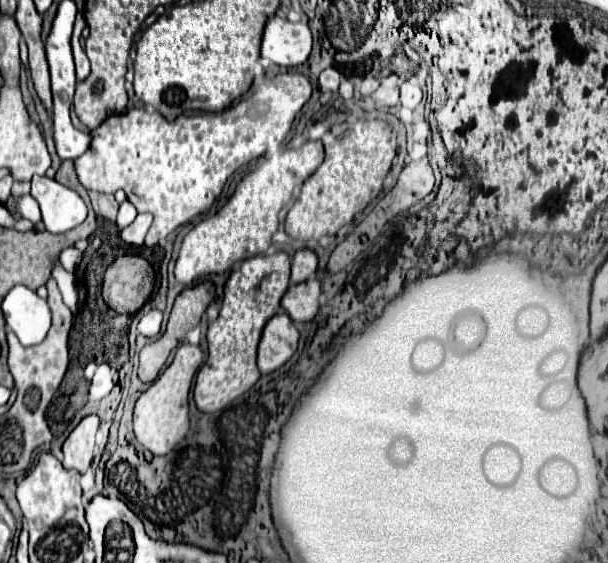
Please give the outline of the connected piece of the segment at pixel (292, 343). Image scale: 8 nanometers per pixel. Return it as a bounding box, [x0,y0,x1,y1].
[258,313,298,373]

